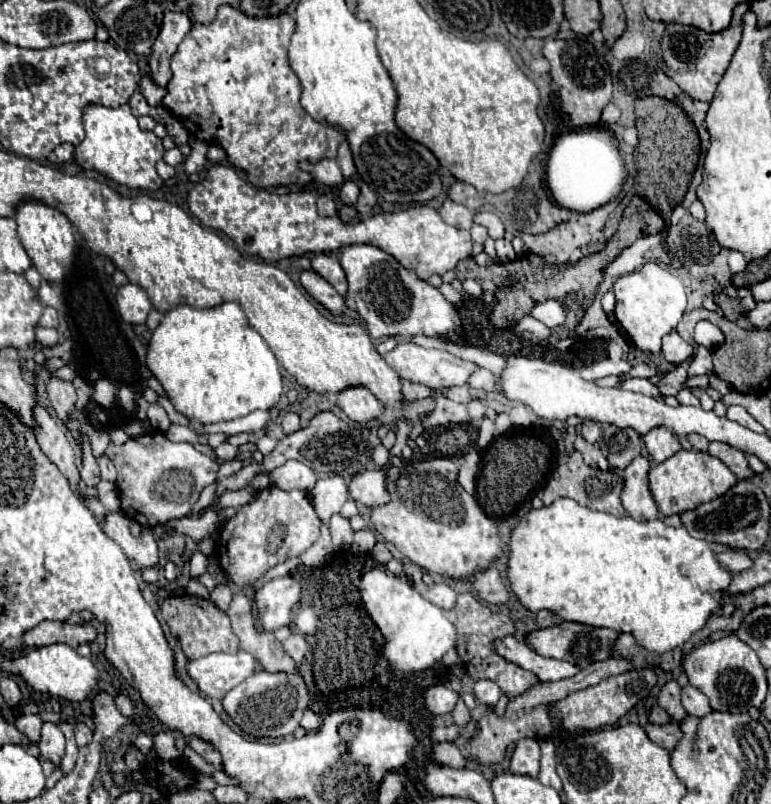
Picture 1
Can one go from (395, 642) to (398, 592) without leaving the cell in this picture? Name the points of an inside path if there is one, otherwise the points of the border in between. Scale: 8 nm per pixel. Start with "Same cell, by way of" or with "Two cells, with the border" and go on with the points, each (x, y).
Same cell, by way of (403, 617)

